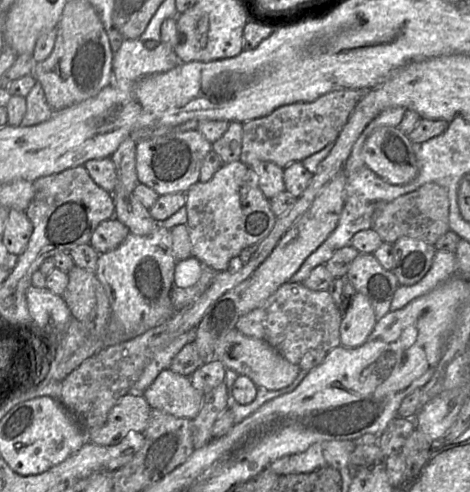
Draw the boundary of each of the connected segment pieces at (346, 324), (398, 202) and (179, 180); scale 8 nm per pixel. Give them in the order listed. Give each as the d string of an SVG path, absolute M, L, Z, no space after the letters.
M357 292L340 324L341 346L356 348L364 344L373 331L376 319L367 297Z
M430 182L390 202L377 203L372 216L371 228L385 243L394 244L401 237L410 237L435 245L437 240L450 230L447 190Z
M172 129L164 135L138 141L135 150L138 182L150 187L158 195L186 193L199 181L200 167L211 145L197 129L188 131Z

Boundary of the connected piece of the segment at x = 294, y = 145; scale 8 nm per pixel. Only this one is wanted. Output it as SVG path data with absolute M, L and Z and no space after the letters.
M352 88L333 90L313 101L283 105L267 116L244 122L239 160L249 167L255 161L270 161L285 168L319 152L336 140L365 91Z

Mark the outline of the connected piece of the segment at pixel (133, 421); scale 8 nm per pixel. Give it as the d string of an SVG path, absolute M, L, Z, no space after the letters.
M129 393L110 410L105 424L87 436L87 441L97 445L111 446L121 442L130 432L141 432L146 429L151 406L143 394Z

